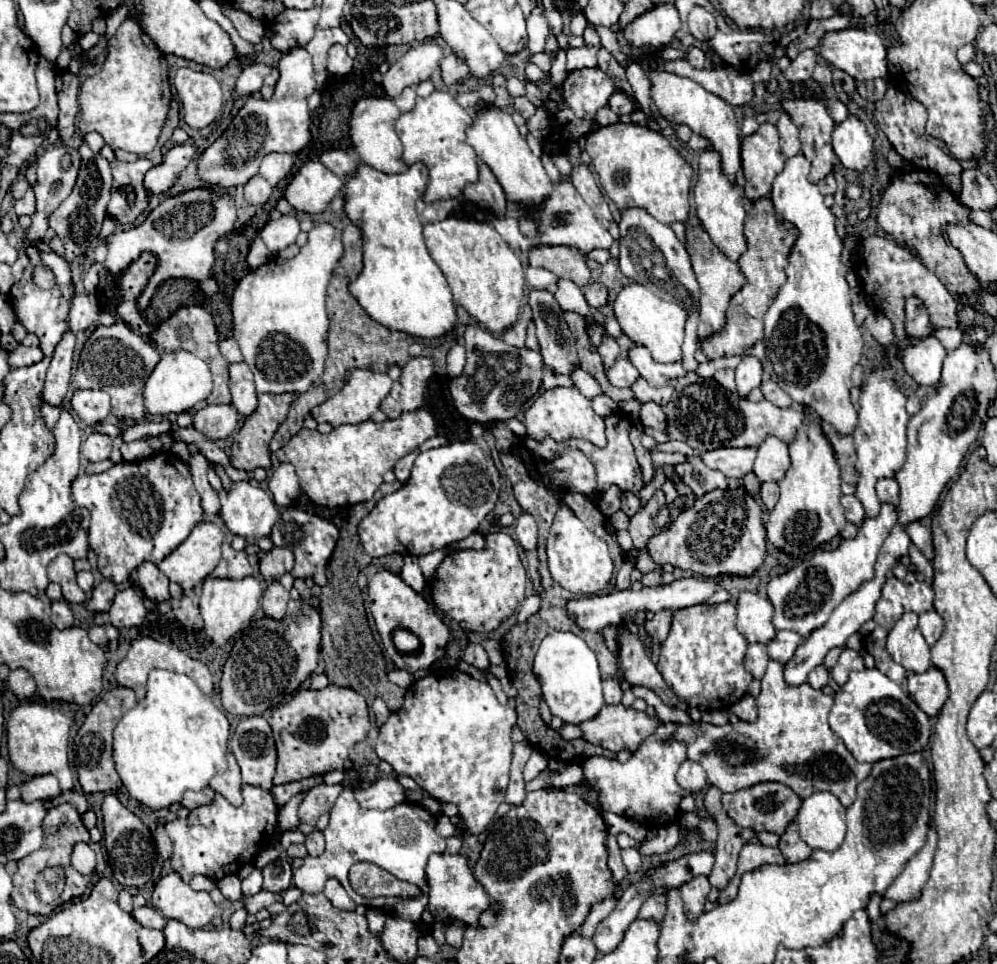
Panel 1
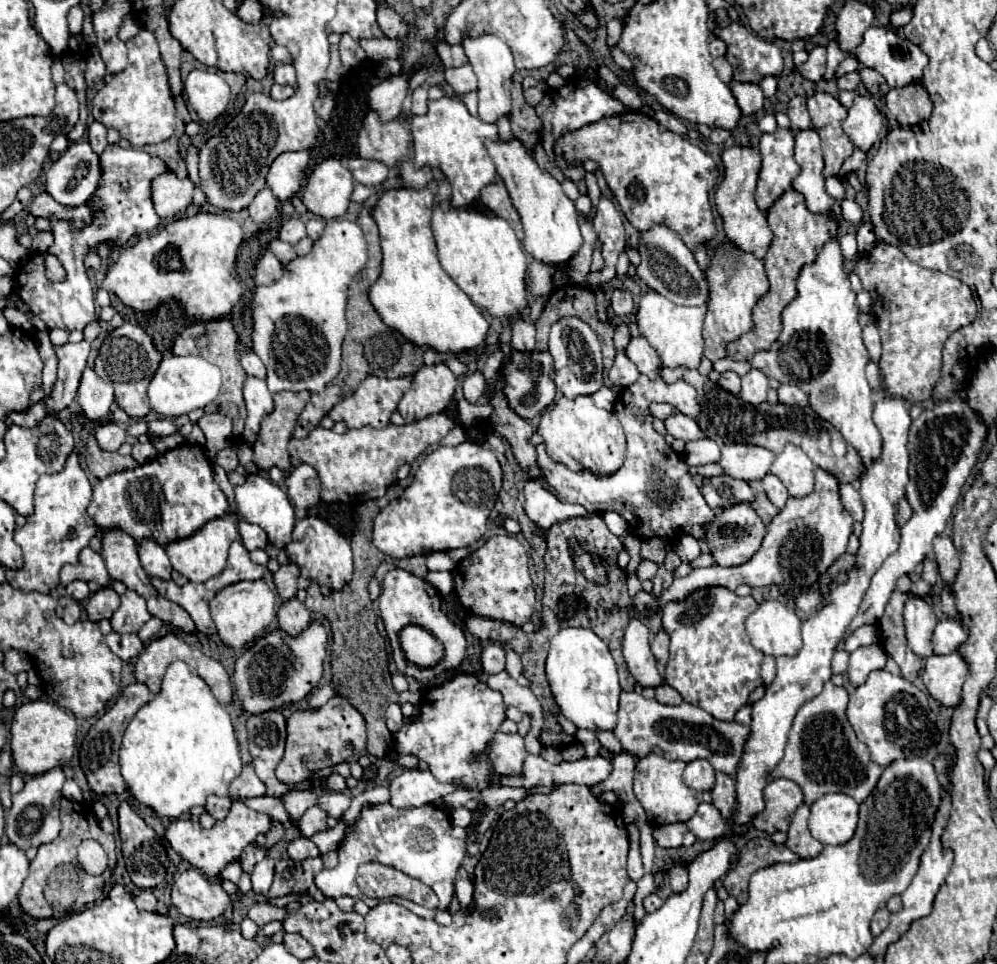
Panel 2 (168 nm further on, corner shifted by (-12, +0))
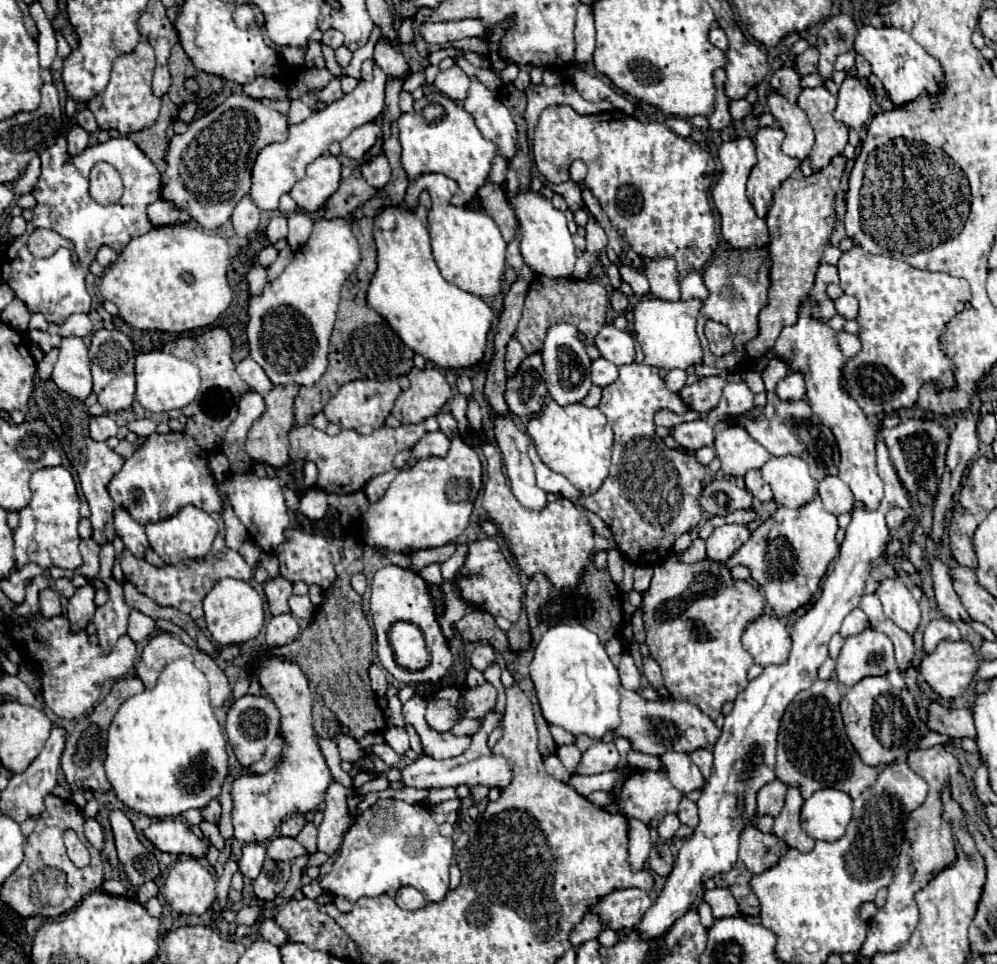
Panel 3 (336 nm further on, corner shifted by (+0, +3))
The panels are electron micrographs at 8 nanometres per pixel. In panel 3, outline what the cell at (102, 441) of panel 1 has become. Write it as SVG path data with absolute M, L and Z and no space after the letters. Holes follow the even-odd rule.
M109 415L91 417L89 431L91 431L91 437L95 441L107 441L109 437L115 437L117 435L117 423Z

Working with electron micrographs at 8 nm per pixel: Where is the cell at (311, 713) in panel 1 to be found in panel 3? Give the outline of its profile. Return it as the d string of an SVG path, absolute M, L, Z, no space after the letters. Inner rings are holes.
M277 737L277 739L267 747L263 759L257 761L257 763L253 763L249 769L251 769L253 773L267 773L267 771L273 769L275 763L281 759L281 751L283 751L283 739Z

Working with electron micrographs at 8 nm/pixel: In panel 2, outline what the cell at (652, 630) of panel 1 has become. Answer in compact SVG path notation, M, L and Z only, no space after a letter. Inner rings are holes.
M661 628L653 640L651 640L651 652L655 654L655 658L663 664L667 664L667 658L669 658L669 634Z

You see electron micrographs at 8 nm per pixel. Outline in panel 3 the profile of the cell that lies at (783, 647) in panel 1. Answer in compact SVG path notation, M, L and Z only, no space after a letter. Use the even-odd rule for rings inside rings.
M881 437L877 441L877 469L885 483L885 497L881 499L881 507L869 513L863 511L861 505L855 505L853 519L841 543L841 555L835 561L831 575L825 577L823 581L821 597L793 625L793 649L787 665L765 667L757 679L749 681L743 695L737 695L737 699L733 701L733 711L725 717L725 725L713 747L715 761L711 777L707 779L707 785L703 787L701 797L697 801L699 825L679 849L675 867L659 899L649 907L649 911L637 925L641 937L657 939L657 935L665 935L665 931L683 913L691 909L697 893L703 889L703 883L707 881L707 875L713 877L717 873L727 873L737 861L739 833L755 817L757 791L763 785L775 781L775 745L783 711L799 691L809 689L811 683L817 679L817 667L827 659L827 643L831 635L839 631L843 617L851 609L859 607L859 601L865 593L865 581L869 577L869 571L873 563L881 557L881 545L889 535L885 525L885 513L893 507L903 507L905 511L911 513L911 503L895 473L895 467L891 465L889 451Z

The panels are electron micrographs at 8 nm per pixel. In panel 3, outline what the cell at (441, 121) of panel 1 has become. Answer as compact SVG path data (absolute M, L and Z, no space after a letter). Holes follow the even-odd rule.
M433 91L425 97L421 97L419 101L415 101L415 111L403 113L397 123L399 123L399 141L403 147L401 163L411 179L425 175L425 173L443 173L443 175L455 179L459 183L459 191L455 193L455 205L465 205L467 201L471 201L477 195L479 187L485 185L489 171L491 171L491 161L493 161L497 149L493 147L493 143L483 139L483 135L477 131L473 115L469 115L457 101L451 101L443 93Z

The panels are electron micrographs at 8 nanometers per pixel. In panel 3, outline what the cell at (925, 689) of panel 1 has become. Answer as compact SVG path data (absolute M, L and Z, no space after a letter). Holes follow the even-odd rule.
M941 641L937 649L923 657L921 675L943 699L965 693L973 683L981 657L967 641Z

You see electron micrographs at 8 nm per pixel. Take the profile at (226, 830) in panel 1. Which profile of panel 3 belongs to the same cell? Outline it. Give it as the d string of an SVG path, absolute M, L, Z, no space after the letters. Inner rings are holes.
M175 817L155 819L143 833L159 851L171 855L185 853L193 857L203 857L209 847L207 839L199 839L183 819Z

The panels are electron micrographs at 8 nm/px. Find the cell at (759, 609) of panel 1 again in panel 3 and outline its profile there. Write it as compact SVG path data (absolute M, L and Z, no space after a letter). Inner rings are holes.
M761 615L761 619L749 623L743 635L743 647L761 667L783 665L791 651L787 621L771 615Z

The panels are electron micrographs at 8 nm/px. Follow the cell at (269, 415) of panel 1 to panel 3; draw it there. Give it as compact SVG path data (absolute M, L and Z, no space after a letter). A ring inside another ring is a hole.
M275 385L267 395L265 395L265 413L261 415L261 419L257 419L257 423L253 423L249 435L247 435L247 455L257 461L257 463L267 463L275 469L283 467L289 463L289 431L295 425L295 417L293 417L293 399L297 395L299 387L291 385Z

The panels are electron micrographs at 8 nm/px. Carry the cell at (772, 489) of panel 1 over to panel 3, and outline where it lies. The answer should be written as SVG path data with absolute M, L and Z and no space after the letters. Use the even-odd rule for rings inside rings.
M751 469L751 471L747 471L745 477L743 477L743 481L745 481L747 491L749 491L755 499L759 499L759 501L771 501L771 499L773 499L771 487L763 481L759 469Z

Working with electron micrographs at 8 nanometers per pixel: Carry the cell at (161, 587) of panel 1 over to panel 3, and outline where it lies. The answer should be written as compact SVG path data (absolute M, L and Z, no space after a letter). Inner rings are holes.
M117 507L115 509L115 519L113 519L113 525L115 525L115 533L123 539L125 547L135 555L135 557L143 557L145 555L145 549L149 547L149 541L147 541L147 535L145 535L145 527L141 523L137 523L127 509L123 507Z

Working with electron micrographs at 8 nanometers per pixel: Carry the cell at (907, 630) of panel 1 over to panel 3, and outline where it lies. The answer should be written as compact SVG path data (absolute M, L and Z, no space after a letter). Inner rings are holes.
M883 579L883 581L879 581L879 587L875 593L883 603L885 615L895 625L899 625L903 631L913 635L913 631L917 629L917 625L921 621L921 611L919 611L917 601L913 599L911 591L903 585L903 581Z

